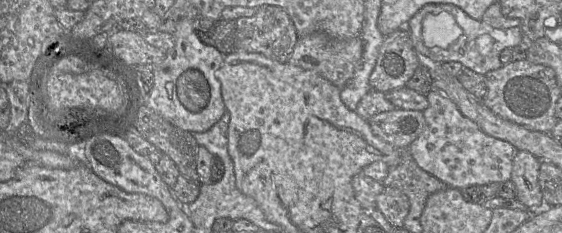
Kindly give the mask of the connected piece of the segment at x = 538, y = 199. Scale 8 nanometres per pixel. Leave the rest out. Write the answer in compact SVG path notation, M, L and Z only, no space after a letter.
M517 151L513 158L511 181L516 186L516 199L531 213L544 207L544 199L539 185L541 161L527 151Z

